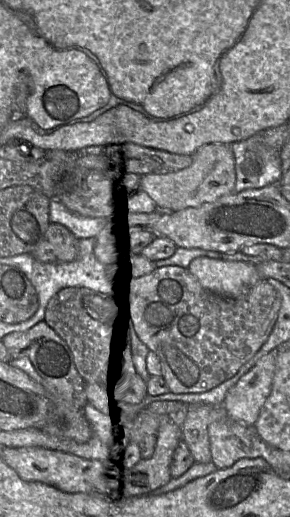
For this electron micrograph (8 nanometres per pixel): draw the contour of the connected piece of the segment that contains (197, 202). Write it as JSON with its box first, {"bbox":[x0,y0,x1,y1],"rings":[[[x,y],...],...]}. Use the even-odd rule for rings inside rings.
{"bbox":[144,144,235,212],"rings":[[[205,144],[198,148],[192,157],[192,164],[184,169],[145,176],[144,190],[155,201],[158,210],[174,212],[188,207],[198,207],[235,191],[235,158],[230,144]]]}

